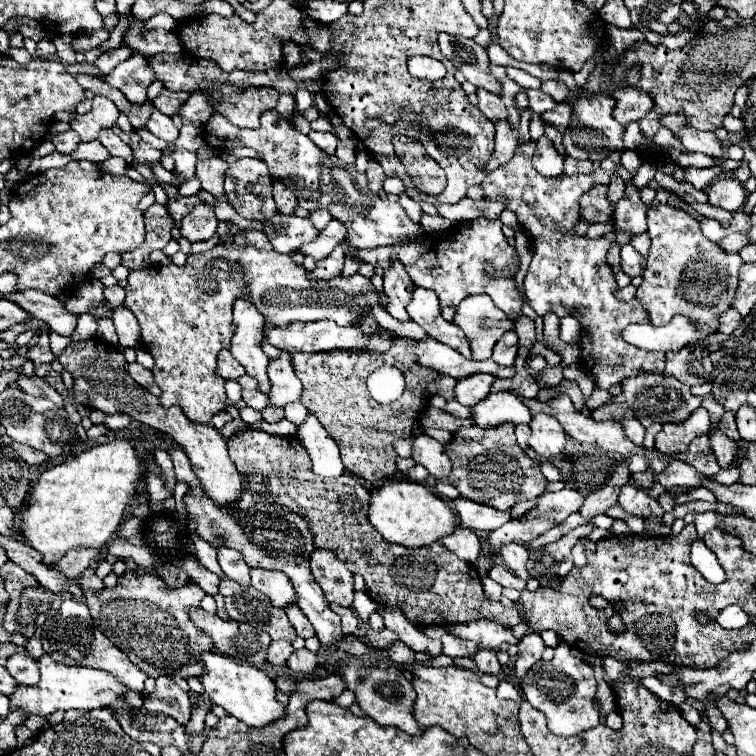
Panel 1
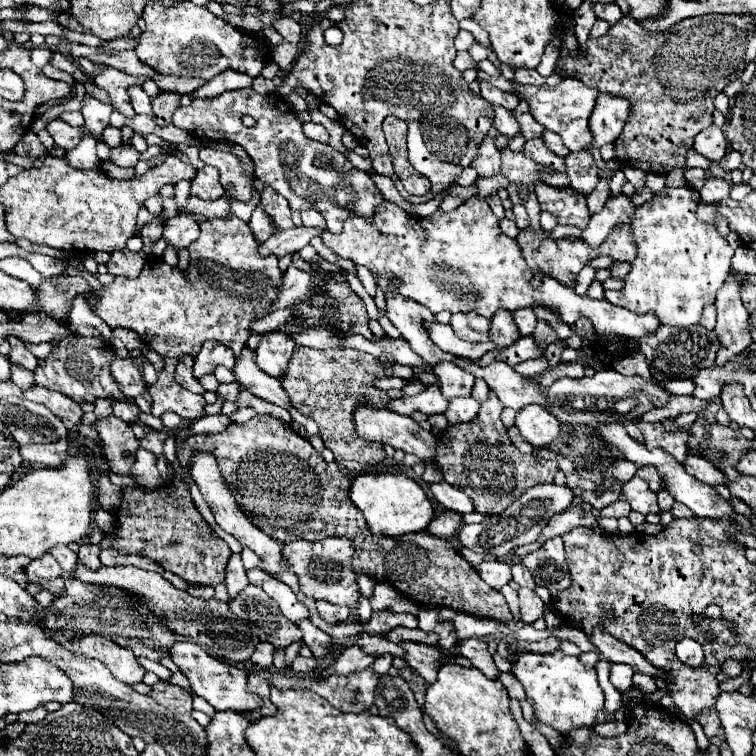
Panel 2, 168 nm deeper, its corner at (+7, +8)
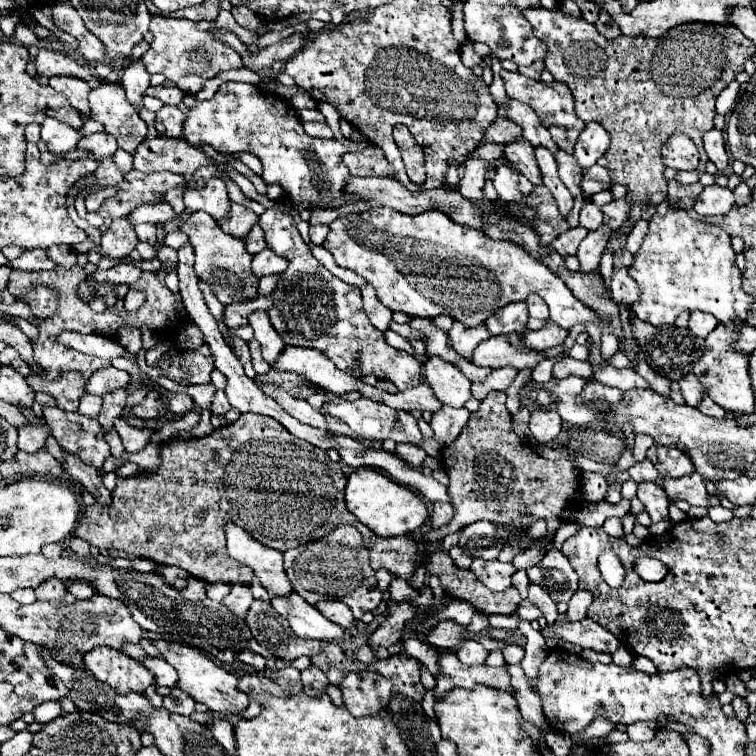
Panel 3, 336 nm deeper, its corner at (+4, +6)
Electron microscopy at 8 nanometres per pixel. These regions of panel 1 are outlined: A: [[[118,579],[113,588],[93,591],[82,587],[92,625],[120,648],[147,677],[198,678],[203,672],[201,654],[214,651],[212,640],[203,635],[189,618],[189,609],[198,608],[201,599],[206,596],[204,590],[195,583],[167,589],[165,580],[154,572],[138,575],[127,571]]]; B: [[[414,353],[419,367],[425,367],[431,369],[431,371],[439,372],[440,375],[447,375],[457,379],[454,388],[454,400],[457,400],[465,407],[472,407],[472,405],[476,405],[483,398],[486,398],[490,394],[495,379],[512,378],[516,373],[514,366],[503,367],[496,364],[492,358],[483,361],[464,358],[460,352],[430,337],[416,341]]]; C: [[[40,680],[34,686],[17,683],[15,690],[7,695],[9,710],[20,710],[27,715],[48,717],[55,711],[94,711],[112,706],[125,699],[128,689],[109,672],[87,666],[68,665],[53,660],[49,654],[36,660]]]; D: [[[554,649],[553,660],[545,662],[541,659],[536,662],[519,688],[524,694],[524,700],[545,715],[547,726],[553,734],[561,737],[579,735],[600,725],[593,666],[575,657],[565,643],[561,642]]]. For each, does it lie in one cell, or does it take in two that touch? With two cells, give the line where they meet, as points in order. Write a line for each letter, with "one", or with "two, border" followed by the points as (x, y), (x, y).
A: one
B: two, border (496, 378), (490, 373), (477, 372), (457, 379)
C: one
D: one

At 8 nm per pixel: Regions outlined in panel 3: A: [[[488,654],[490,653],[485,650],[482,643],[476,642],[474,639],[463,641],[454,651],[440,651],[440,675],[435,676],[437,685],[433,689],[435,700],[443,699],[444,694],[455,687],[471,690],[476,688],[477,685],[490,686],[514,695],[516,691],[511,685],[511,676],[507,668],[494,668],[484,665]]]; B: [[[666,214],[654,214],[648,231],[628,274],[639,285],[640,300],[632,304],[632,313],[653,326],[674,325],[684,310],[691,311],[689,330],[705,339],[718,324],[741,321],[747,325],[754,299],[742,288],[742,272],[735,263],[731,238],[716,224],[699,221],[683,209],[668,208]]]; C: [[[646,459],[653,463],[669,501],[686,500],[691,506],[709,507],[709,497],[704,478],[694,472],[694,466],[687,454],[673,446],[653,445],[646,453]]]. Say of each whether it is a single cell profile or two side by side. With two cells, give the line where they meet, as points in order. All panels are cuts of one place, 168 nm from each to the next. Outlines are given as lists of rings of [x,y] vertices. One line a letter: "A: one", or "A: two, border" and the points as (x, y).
A: two, border (454, 651), (453, 653), (456, 657), (467, 665), (483, 665)
B: two, border (691, 311), (699, 310), (711, 314), (720, 322)
C: two, border (693, 470), (690, 474), (680, 477), (660, 477)

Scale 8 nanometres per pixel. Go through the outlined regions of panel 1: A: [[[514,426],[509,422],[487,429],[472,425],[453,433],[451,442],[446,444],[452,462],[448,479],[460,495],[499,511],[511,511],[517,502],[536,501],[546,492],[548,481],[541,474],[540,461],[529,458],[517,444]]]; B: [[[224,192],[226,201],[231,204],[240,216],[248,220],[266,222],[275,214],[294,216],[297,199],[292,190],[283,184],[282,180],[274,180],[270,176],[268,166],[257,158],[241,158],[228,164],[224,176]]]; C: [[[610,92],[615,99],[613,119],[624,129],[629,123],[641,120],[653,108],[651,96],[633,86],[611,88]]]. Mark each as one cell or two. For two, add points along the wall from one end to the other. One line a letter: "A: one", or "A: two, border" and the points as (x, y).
A: one
B: two, border (274, 180), (272, 182), (271, 195), (278, 212)
C: one

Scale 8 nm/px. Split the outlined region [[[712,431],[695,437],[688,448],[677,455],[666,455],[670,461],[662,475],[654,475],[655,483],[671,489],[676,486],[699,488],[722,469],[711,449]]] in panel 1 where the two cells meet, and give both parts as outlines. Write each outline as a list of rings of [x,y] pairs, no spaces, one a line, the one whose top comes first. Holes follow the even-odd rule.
[[[710,430],[699,437],[695,437],[683,452],[677,453],[677,455],[666,455],[666,459],[670,462],[678,459],[681,462],[687,462],[702,472],[703,475],[708,476],[708,479],[713,478],[722,468],[711,449],[712,434]]]
[[[673,460],[662,475],[654,475],[655,483],[661,484],[665,488],[671,489],[676,486],[687,488],[699,488],[706,483],[708,476],[703,475],[694,466],[687,462]]]

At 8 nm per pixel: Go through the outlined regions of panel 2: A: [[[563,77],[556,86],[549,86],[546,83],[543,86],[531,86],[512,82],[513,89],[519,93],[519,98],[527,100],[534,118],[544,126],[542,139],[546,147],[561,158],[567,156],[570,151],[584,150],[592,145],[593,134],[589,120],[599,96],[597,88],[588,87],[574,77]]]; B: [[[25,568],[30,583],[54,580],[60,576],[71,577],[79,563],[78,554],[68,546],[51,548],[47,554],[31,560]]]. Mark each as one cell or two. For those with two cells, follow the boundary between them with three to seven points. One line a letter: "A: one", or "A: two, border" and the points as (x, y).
A: two, border (545, 129), (554, 131), (571, 150)
B: two, border (49, 551), (59, 563), (63, 575)

